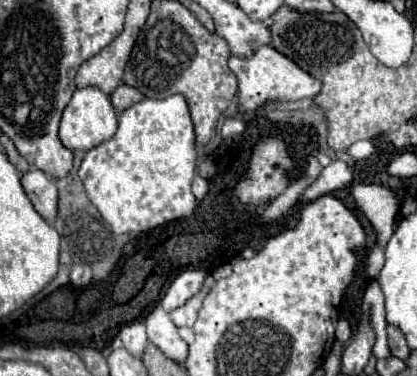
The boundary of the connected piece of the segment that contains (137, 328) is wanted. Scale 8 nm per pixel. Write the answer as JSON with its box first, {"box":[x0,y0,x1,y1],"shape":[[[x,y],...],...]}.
{"box":[113,323,149,359],"shape":[[[131,323],[131,325],[125,325],[121,329],[121,333],[113,339],[113,349],[127,349],[133,357],[141,359],[145,349],[149,345],[149,339],[147,339],[147,333],[145,333],[145,325],[143,323]]]}

